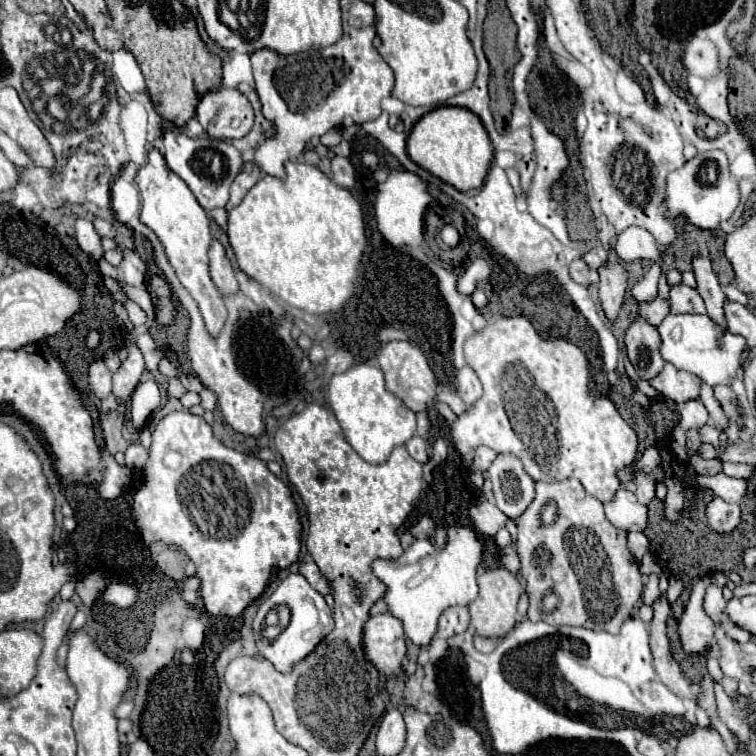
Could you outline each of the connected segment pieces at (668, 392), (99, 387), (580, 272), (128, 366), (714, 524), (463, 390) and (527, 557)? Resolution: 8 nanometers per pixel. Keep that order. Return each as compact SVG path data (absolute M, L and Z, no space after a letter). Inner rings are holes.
M666 363L664 369L654 379L650 379L650 385L656 391L660 391L660 395L668 401L676 401L676 405L684 405L686 401L698 399L700 395L698 377L692 377L690 373L676 369L672 363Z
M96 359L90 363L88 367L88 381L92 391L96 393L96 397L106 397L112 391L112 373L110 369L104 365L102 359Z
M580 257L576 261L572 261L570 265L570 275L576 283L582 283L582 285L590 285L590 283L598 283L598 271L588 267L586 261Z
M134 339L130 343L126 343L126 349L128 349L128 357L120 365L120 369L114 373L114 395L118 401L130 401L130 395L134 393L134 389L146 369L142 351L138 349Z
M714 497L706 505L706 523L716 533L730 533L734 529L734 521L740 521L740 505L726 503L720 497Z
M464 365L458 373L456 373L456 391L460 393L460 397L464 399L464 403L470 407L482 393L482 385L480 379L476 377L474 369Z
M568 479L568 481L560 481L560 483L546 483L546 481L538 481L536 483L536 497L530 503L530 507L516 519L516 527L518 527L518 553L522 559L522 577L526 579L526 593L530 597L530 609L528 609L528 617L530 621L546 621L550 625L572 625L572 627L586 627L592 631L608 631L608 633L618 633L620 625L624 621L624 617L628 617L634 609L636 603L640 603L642 597L642 575L640 575L640 565L634 559L634 555L628 551L626 547L626 531L614 527L606 513L604 513L604 505L602 501L598 501L596 497L592 497L580 481L576 479ZM552 591L560 597L556 609L552 609Z

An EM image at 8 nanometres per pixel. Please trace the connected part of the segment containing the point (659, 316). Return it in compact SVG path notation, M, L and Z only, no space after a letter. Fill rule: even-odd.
M656 295L654 301L640 303L638 305L638 313L644 315L652 325L660 325L662 319L670 313L670 299L664 299L664 297Z

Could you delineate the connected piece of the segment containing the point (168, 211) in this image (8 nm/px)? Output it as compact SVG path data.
M156 147L150 151L146 165L142 165L138 169L136 183L140 187L140 197L142 197L140 221L158 235L158 239L162 241L162 245L166 249L170 265L176 269L178 279L190 291L190 295L196 299L208 331L212 335L216 335L222 329L228 313L226 313L222 297L220 297L218 289L214 287L210 273L208 273L208 247L210 247L212 235L210 235L210 221L208 221L204 209L198 205L196 197L192 195L188 185L174 171L168 169L164 155Z

